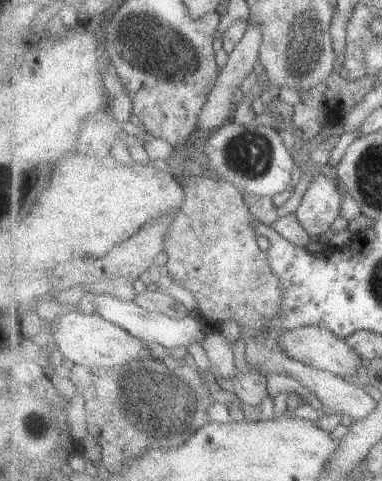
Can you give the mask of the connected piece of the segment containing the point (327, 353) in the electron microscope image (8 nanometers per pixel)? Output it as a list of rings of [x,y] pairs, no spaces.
[[[308,326],[285,331],[281,336],[281,346],[296,361],[345,378],[356,376],[359,366],[364,364],[362,356],[351,348],[347,339],[337,336],[331,329],[325,327]]]

